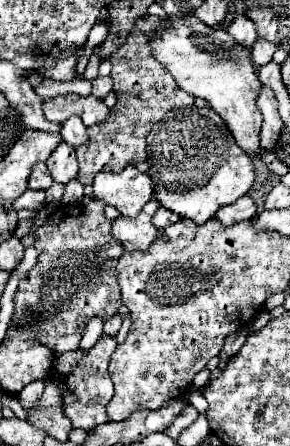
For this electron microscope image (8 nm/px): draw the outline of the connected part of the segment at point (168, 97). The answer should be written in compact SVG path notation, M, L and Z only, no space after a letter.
M143 16L137 20L133 32L127 36L127 42L111 54L107 60L111 62L111 78L113 78L113 90L117 92L117 104L111 108L107 120L93 124L87 128L89 142L85 146L77 148L79 158L79 174L77 180L81 184L91 184L95 174L109 168L113 172L123 170L129 164L139 164L147 160L147 144L145 138L149 134L149 126L159 122L163 114L171 108L179 106L193 106L195 98L187 96L175 82L169 82L169 72L163 70L161 64L153 58L149 40L157 34L157 30L163 30L165 24L157 16Z

